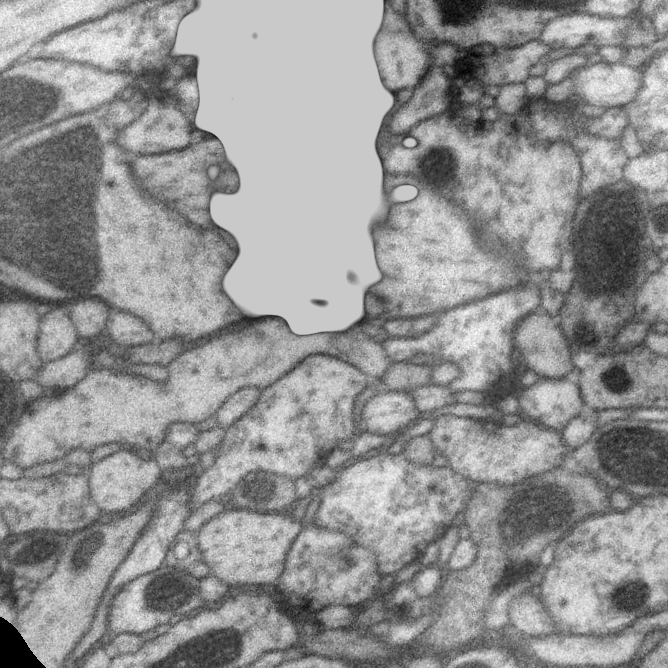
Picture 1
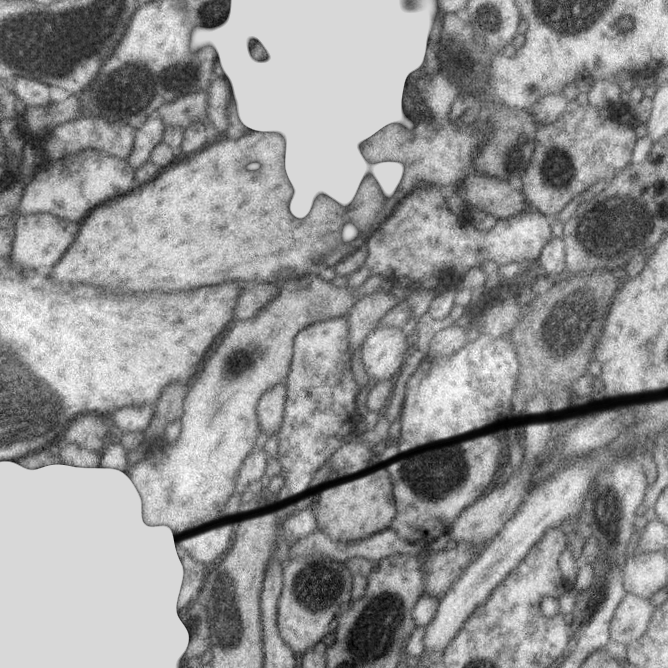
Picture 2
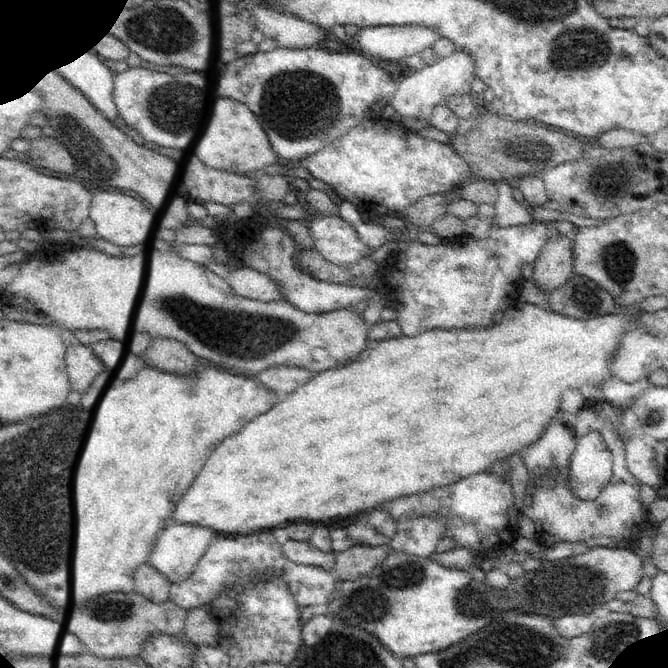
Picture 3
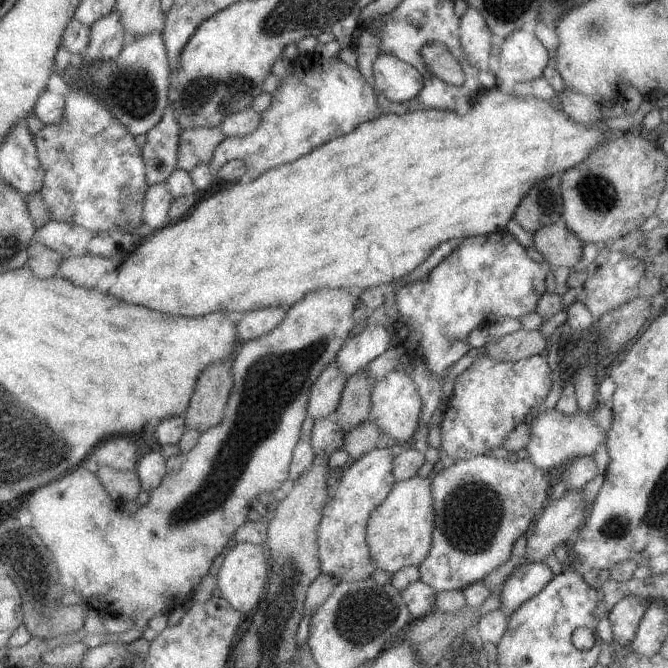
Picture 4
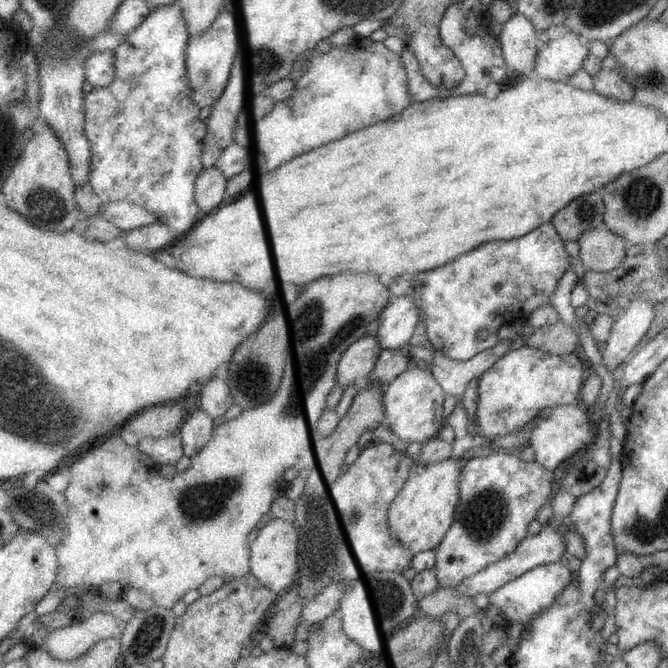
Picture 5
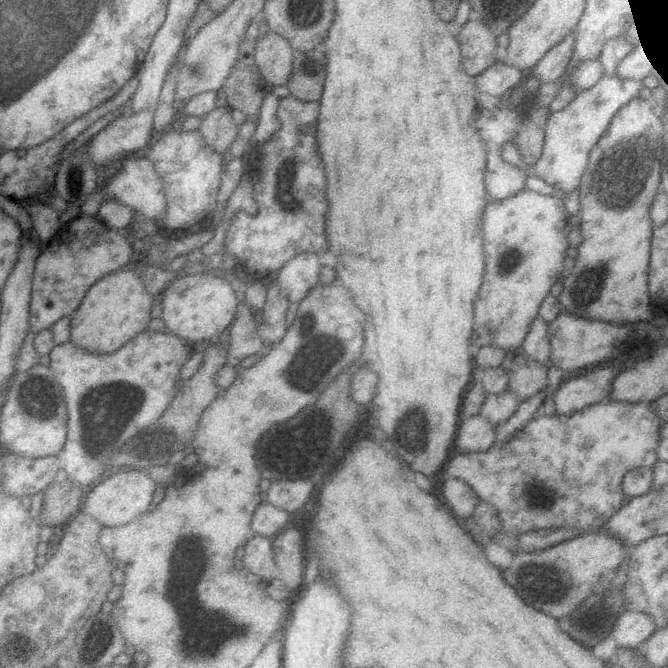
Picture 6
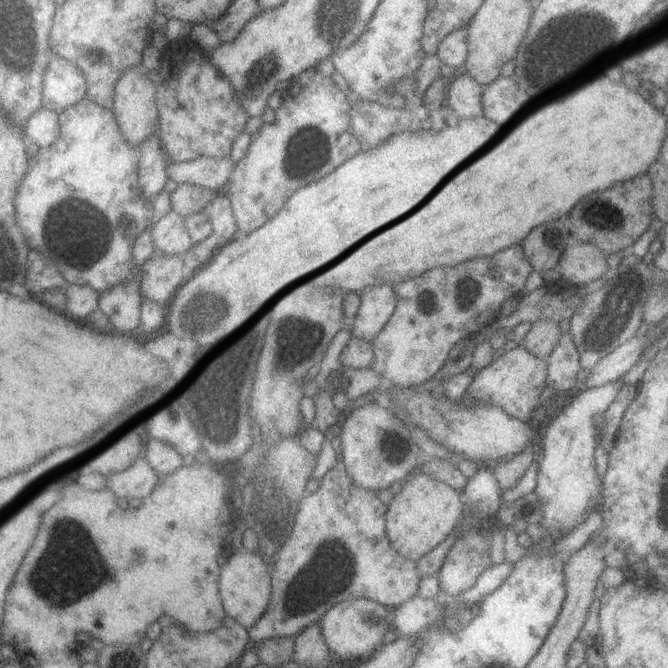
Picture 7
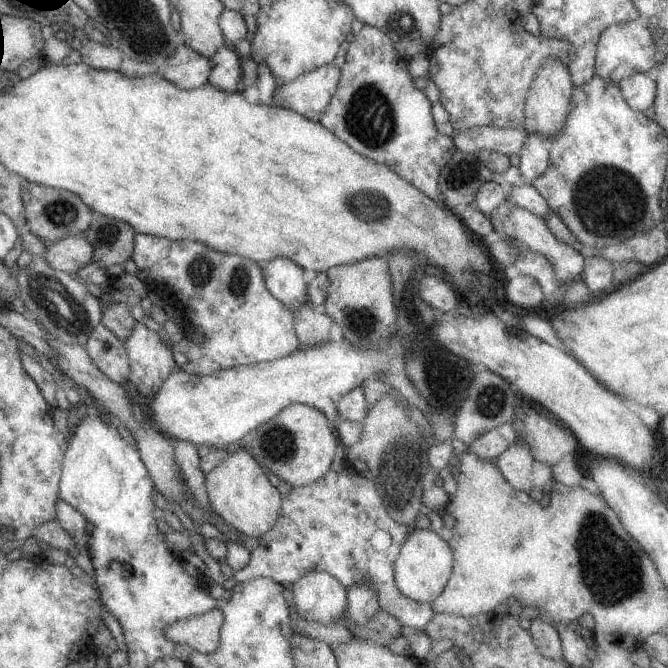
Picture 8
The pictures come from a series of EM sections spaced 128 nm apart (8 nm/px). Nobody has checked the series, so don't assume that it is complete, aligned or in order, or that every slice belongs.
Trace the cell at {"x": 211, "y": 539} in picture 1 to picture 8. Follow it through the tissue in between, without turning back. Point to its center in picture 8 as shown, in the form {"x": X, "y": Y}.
{"x": 238, "y": 490}

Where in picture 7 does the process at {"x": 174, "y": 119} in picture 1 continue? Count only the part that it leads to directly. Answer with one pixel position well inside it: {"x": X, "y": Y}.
{"x": 123, "y": 304}

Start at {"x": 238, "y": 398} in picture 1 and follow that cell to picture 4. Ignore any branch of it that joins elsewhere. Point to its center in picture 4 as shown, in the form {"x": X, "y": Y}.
{"x": 327, "y": 397}

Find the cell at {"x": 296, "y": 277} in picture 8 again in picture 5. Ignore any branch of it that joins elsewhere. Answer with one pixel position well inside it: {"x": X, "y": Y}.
{"x": 397, "y": 326}

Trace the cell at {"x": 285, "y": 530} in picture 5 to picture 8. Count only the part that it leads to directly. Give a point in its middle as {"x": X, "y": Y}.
{"x": 420, "y": 569}

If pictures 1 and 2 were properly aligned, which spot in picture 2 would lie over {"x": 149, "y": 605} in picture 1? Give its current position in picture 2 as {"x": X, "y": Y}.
{"x": 308, "y": 618}

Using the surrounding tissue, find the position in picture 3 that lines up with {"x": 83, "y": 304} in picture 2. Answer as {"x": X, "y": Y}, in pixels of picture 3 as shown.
{"x": 160, "y": 477}

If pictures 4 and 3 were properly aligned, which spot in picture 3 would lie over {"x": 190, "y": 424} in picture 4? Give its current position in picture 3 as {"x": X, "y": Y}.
{"x": 151, "y": 361}

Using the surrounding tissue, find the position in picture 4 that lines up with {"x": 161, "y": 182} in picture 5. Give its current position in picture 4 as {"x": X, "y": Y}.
{"x": 106, "y": 210}

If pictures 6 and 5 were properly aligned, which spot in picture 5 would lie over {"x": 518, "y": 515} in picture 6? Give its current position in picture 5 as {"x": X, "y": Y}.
{"x": 110, "y": 190}

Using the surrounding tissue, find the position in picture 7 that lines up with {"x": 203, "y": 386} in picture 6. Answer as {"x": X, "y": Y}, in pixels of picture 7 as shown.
{"x": 309, "y": 467}

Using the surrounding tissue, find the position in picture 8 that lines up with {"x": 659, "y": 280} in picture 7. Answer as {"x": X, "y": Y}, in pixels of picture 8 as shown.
{"x": 7, "y": 268}

